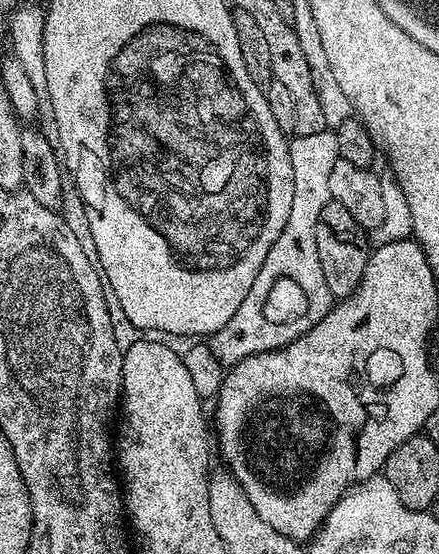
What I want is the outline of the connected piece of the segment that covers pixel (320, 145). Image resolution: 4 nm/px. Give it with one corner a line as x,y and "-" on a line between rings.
331,129
314,132
314,136
295,136
288,143
288,151
290,168
294,172
294,204
290,204
290,220
286,220
282,236
278,236
270,252
266,252
266,260
254,280
254,288
246,292
246,300
242,300
238,312
234,312
234,316
230,316
230,320
226,320
226,324
222,324
222,328
218,328
218,332
214,332
206,342
226,368
237,366
243,358
258,352
281,350
298,336
310,332
310,328
314,328
314,324
318,324
318,320
322,320
322,316
326,316
334,305
330,288
326,288
326,276
322,276
322,260
318,260
316,221
318,216
322,216
322,208
333,201
330,172
338,158
338,140

